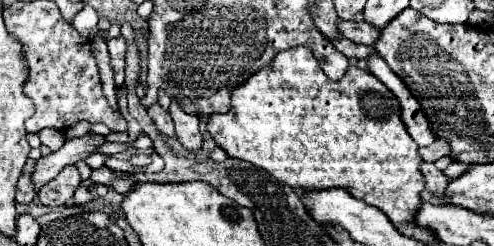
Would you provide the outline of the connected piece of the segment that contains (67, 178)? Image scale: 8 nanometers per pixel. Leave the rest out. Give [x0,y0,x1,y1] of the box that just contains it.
[38,166,80,206]

